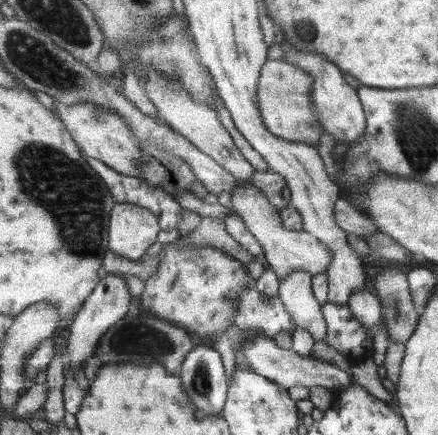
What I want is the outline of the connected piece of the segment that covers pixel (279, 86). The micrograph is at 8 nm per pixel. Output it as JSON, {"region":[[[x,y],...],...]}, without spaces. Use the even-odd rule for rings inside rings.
{"region":[[[266,60],[259,71],[255,102],[263,126],[278,139],[317,145],[323,132],[315,113],[311,110],[311,75],[283,60]]]}

